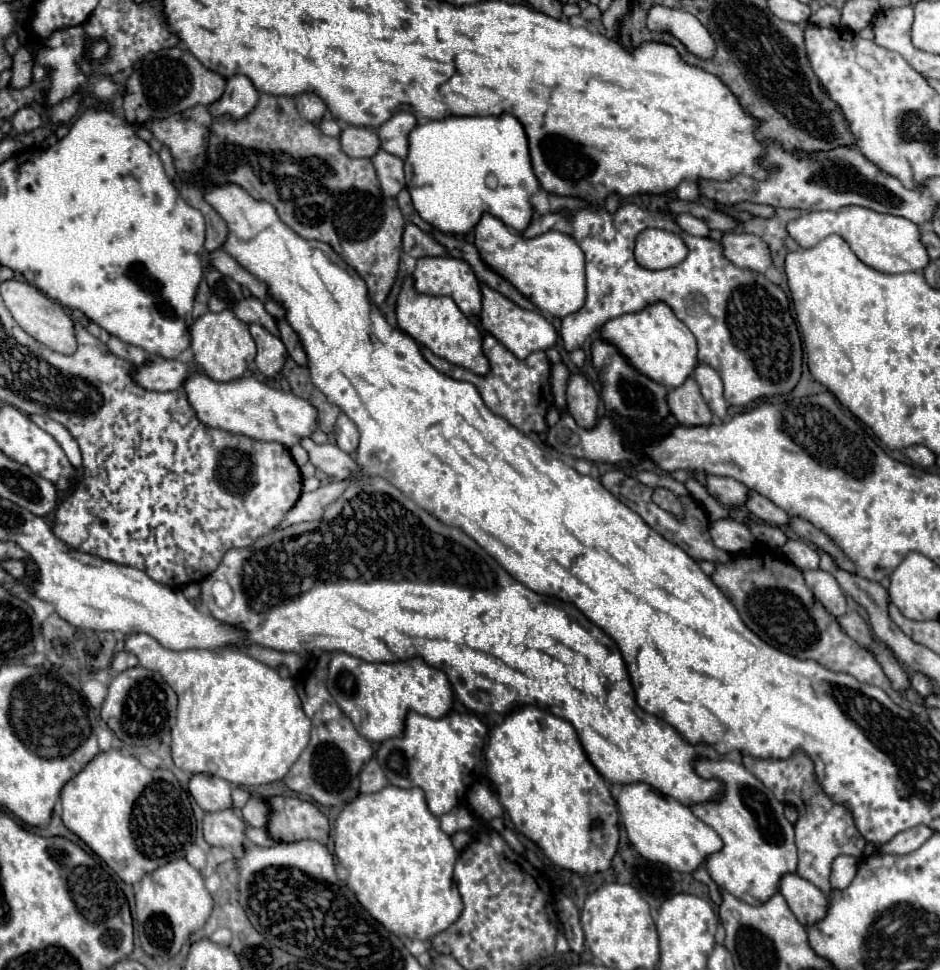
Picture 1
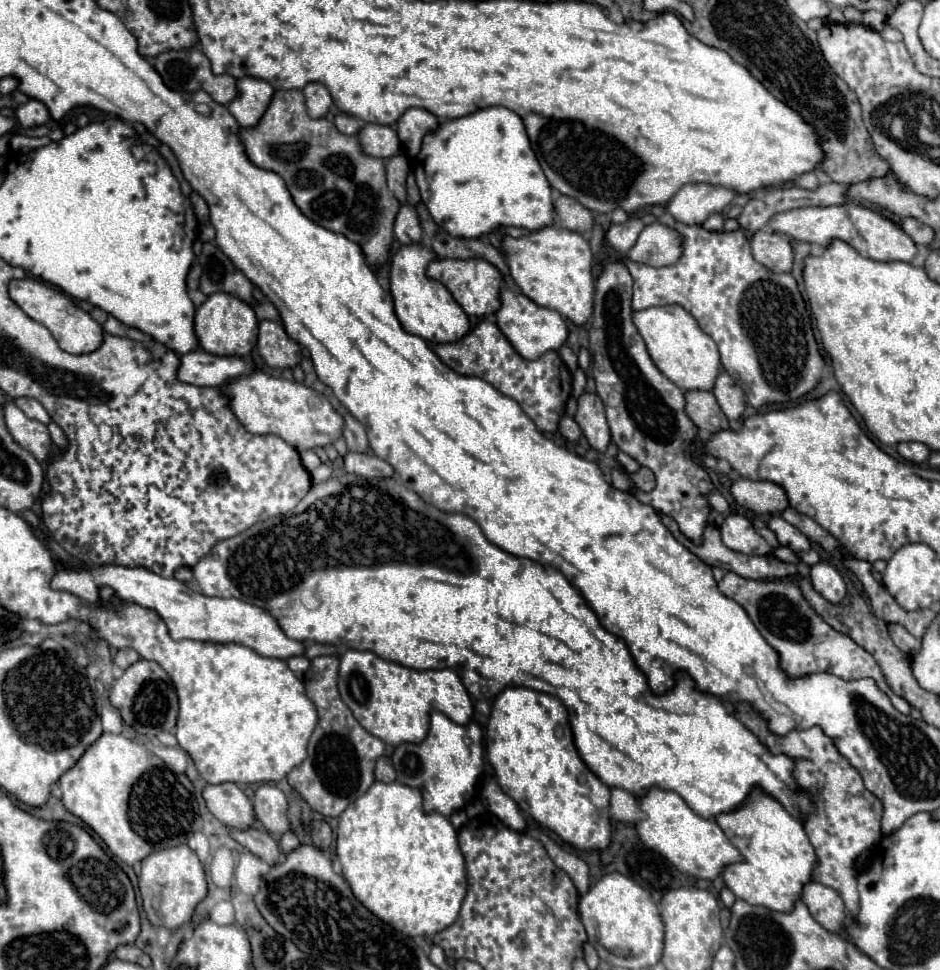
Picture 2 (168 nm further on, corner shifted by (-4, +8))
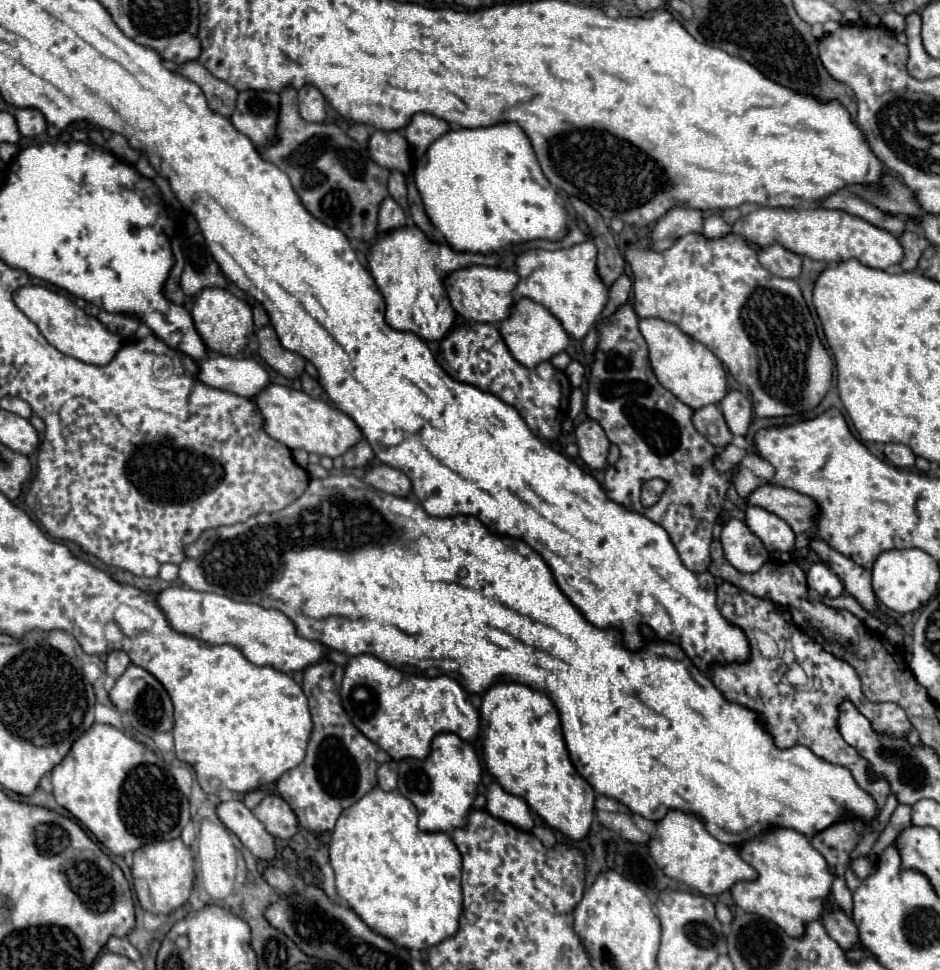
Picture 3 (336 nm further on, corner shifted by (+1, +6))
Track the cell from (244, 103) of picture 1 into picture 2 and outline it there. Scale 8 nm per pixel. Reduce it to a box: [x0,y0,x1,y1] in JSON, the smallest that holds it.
[227,77,275,127]

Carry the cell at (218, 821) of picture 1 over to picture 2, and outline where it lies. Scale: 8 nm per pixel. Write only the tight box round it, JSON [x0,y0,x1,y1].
[231,827,281,865]

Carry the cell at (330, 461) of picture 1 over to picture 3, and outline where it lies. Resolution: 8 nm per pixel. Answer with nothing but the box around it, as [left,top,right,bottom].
[364,465,410,497]

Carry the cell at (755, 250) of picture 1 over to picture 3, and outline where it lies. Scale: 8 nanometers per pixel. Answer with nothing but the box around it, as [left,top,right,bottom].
[758,243,802,279]

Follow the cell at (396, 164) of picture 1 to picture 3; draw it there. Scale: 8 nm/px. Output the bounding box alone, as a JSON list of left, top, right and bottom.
[388,171,408,211]

